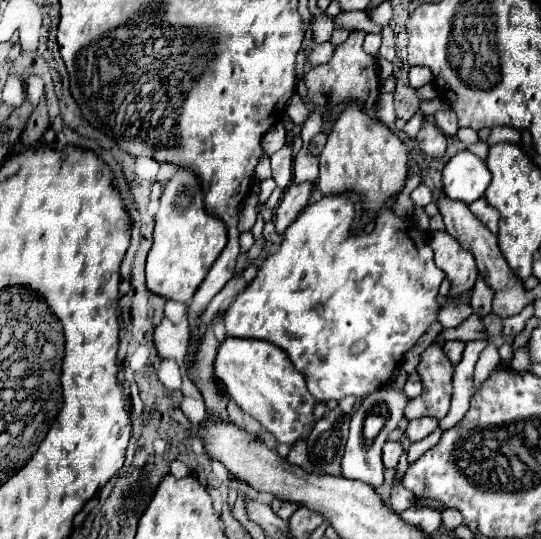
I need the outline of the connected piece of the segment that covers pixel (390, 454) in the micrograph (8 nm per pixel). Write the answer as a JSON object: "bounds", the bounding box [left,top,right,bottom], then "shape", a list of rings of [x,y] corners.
{"bounds":[383,440,403,468],"shape":[[[387,440],[385,446],[383,446],[383,464],[385,464],[385,468],[395,468],[399,458],[401,458],[401,454],[403,454],[401,442]]]}

